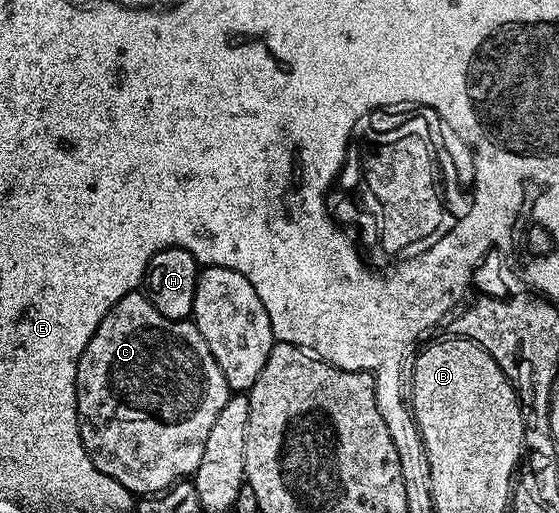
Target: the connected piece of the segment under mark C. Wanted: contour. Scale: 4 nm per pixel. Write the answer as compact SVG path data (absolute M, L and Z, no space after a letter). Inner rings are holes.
M135 292L124 296L100 320L92 340L88 340L88 348L80 356L80 364L76 372L76 404L78 405L78 427L84 448L104 476L112 476L116 484L120 484L124 489L130 491L134 496L153 496L161 494L163 490L173 486L179 480L189 479L200 468L200 456L204 456L204 444L208 444L208 432L212 432L212 424L216 424L216 416L220 416L220 411L224 409L224 404L228 404L231 396L231 388L224 380L224 372L216 364L208 344L204 344L204 336L195 328L193 321L183 320L173 322L168 316L160 316L156 308L151 304L145 293Z

